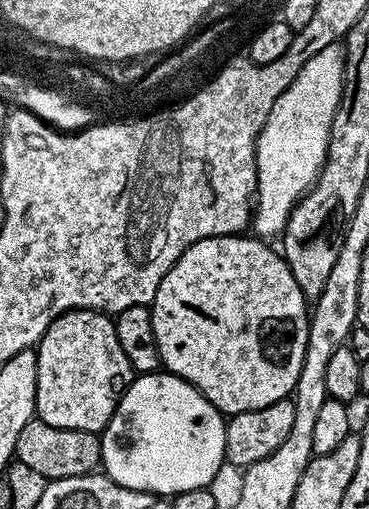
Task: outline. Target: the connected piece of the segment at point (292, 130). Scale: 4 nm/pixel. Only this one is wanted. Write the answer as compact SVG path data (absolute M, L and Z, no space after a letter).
M339 45L317 51L301 75L289 83L289 87L273 103L269 119L255 142L255 191L253 198L253 229L260 238L282 234L291 214L291 208L299 198L315 184L327 158L329 135L333 127L333 115L343 94L344 50Z

